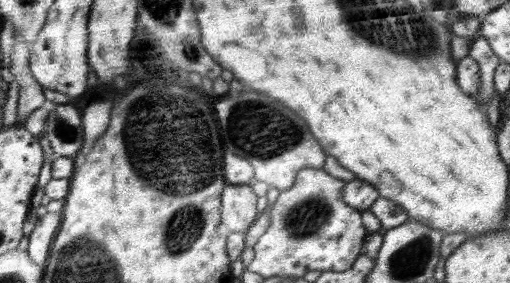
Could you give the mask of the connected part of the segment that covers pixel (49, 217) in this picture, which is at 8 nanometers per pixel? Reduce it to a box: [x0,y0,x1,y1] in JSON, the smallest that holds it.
[30,212,63,266]

